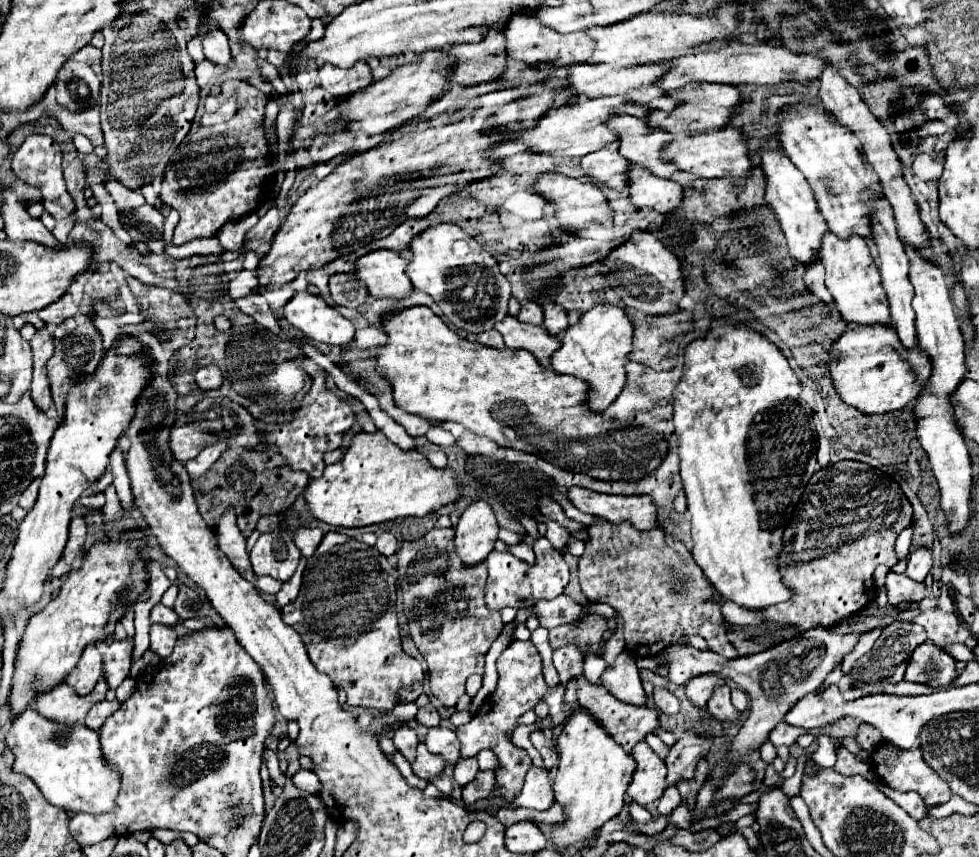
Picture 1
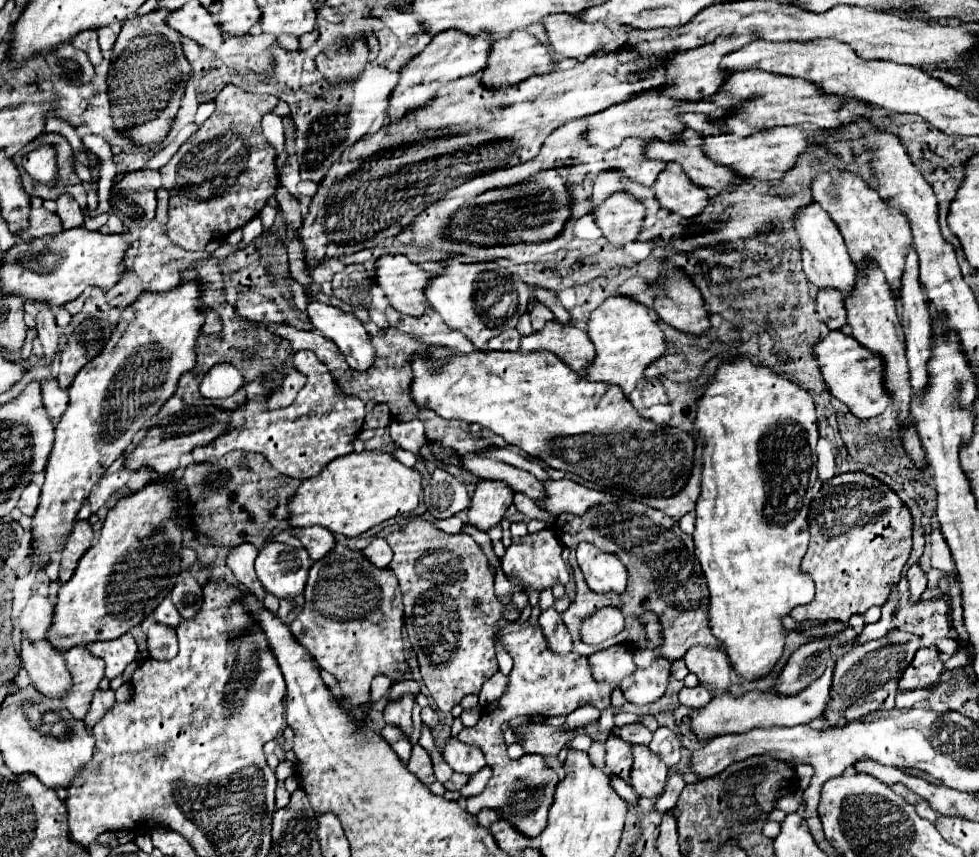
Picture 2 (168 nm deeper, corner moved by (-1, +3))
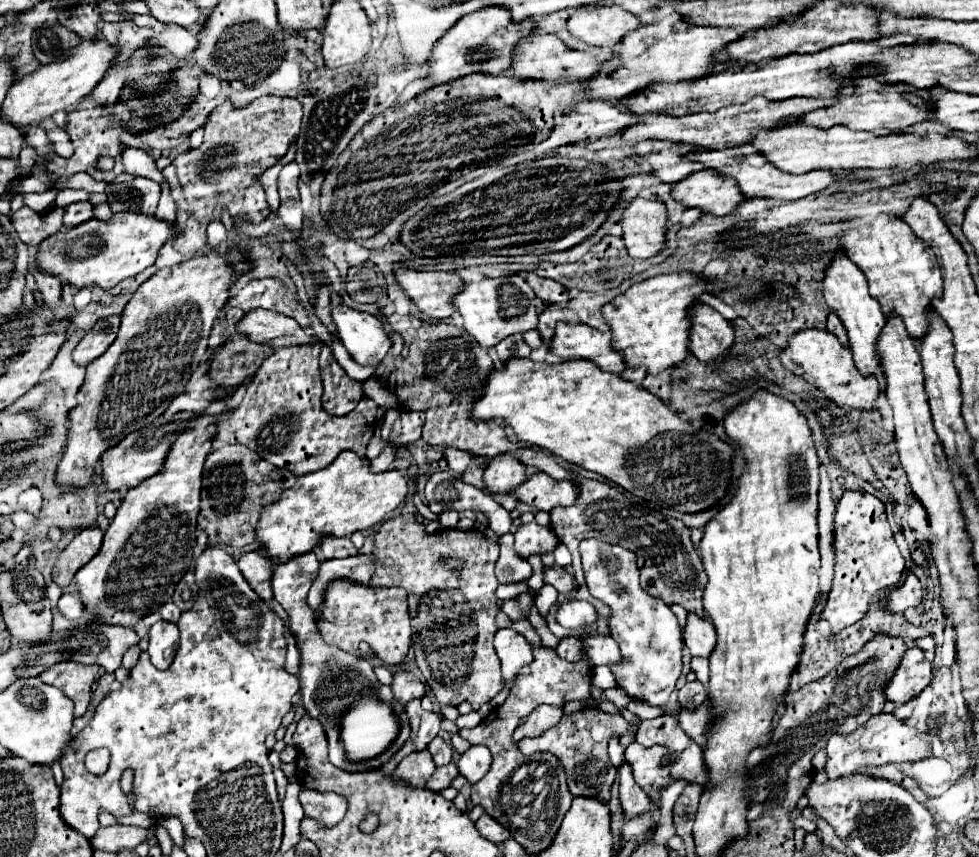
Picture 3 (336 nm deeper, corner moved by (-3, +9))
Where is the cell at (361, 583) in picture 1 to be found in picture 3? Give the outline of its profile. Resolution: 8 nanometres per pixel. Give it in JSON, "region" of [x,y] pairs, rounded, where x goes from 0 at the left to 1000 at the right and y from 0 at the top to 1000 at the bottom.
{"region":[[[342,678],[334,687],[332,706],[330,706],[330,720],[324,725],[324,732],[326,732],[326,736],[334,750],[344,753],[346,757],[350,757],[354,762],[365,762],[367,750],[373,748],[379,755],[379,760],[393,776],[408,776],[414,769],[418,753],[420,753],[420,722],[418,722],[418,713],[416,713],[416,692],[406,687],[406,685],[381,687],[381,685],[373,685],[373,683],[365,683],[365,680]]]}

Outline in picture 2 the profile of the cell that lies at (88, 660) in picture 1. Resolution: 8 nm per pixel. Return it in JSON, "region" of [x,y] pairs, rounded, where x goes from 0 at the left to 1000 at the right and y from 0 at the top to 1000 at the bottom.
{"region":[[[79,753],[66,760],[66,771],[75,790],[75,802],[64,813],[64,823],[73,830],[77,839],[87,839],[95,809],[99,806],[101,795],[105,792],[107,776],[105,771],[101,771],[101,767],[97,767],[95,762],[89,762],[85,753]]]}

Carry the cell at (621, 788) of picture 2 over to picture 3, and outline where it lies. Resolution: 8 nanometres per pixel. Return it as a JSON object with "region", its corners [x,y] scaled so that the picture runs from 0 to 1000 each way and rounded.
{"region":[[[626,858],[624,862],[622,862],[622,883],[624,883],[624,890],[628,893],[628,895],[632,895],[634,890],[636,890],[636,872],[634,872],[634,867],[632,867],[632,858]]]}

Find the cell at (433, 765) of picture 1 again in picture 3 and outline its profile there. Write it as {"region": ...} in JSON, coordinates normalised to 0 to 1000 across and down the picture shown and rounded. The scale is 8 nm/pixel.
{"region":[[[428,876],[428,879],[418,879],[416,883],[410,886],[408,895],[401,900],[403,911],[412,911],[418,918],[434,918],[436,909],[444,900],[444,890],[438,881],[438,876]]]}

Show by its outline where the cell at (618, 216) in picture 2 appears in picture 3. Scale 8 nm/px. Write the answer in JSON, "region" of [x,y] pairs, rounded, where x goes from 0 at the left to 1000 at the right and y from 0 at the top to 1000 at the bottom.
{"region":[[[651,230],[638,242],[634,258],[636,281],[649,302],[663,302],[675,295],[681,286],[681,244],[675,235],[661,235]]]}

